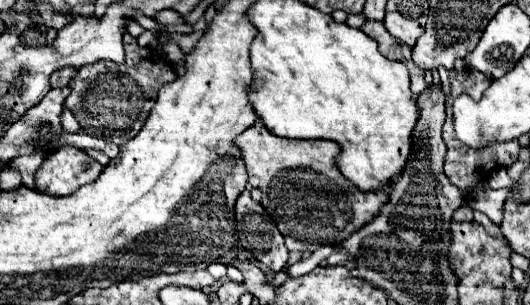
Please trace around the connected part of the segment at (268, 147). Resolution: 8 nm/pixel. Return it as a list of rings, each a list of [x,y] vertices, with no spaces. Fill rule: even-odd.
[[[256,120],[248,130],[244,130],[236,140],[236,146],[242,152],[242,160],[246,164],[250,186],[262,190],[260,204],[264,210],[272,216],[278,230],[286,238],[286,246],[290,252],[306,252],[314,250],[318,246],[326,244],[340,244],[350,234],[360,230],[372,216],[382,208],[382,204],[388,200],[388,190],[382,192],[360,192],[352,186],[350,180],[344,180],[344,176],[334,166],[334,158],[338,156],[340,148],[332,140],[288,140],[274,136],[260,120]]]

